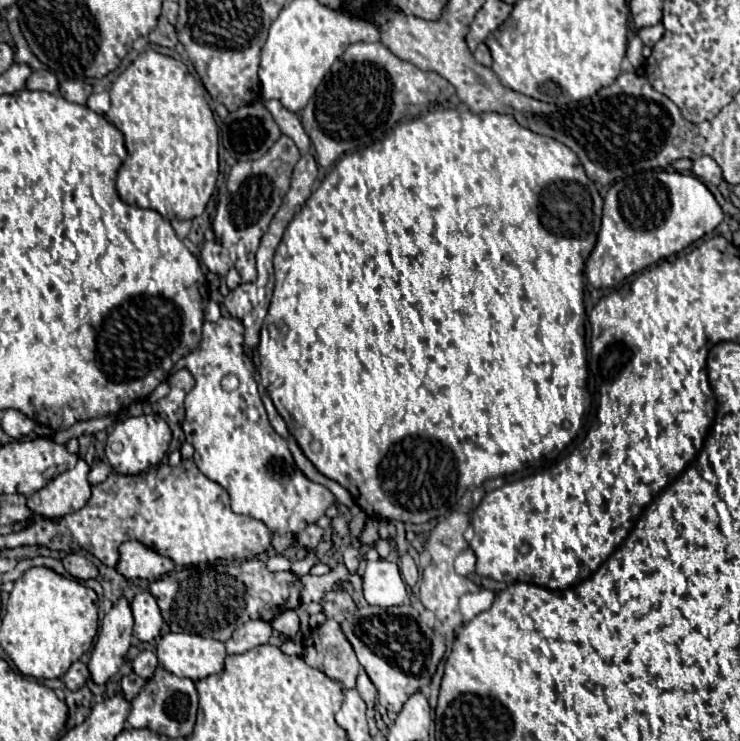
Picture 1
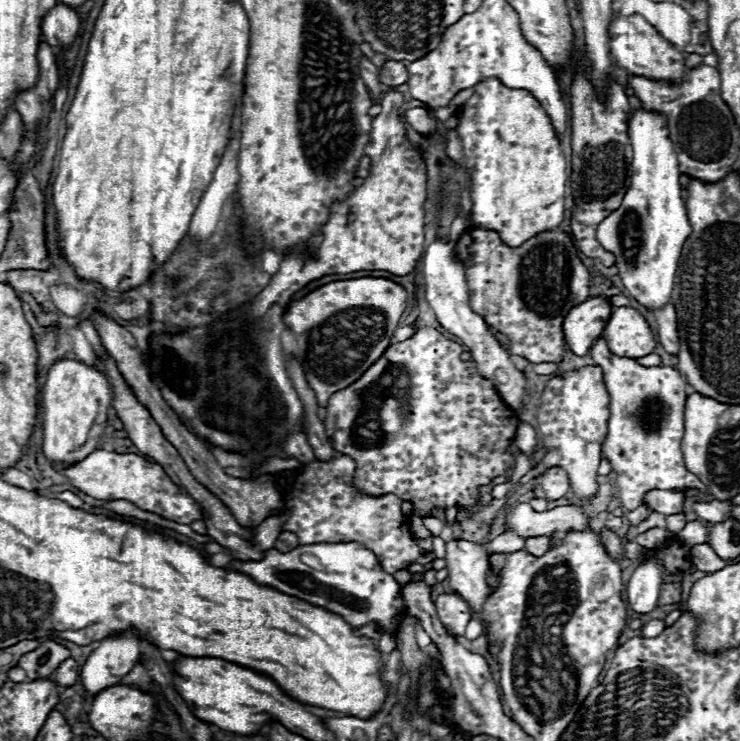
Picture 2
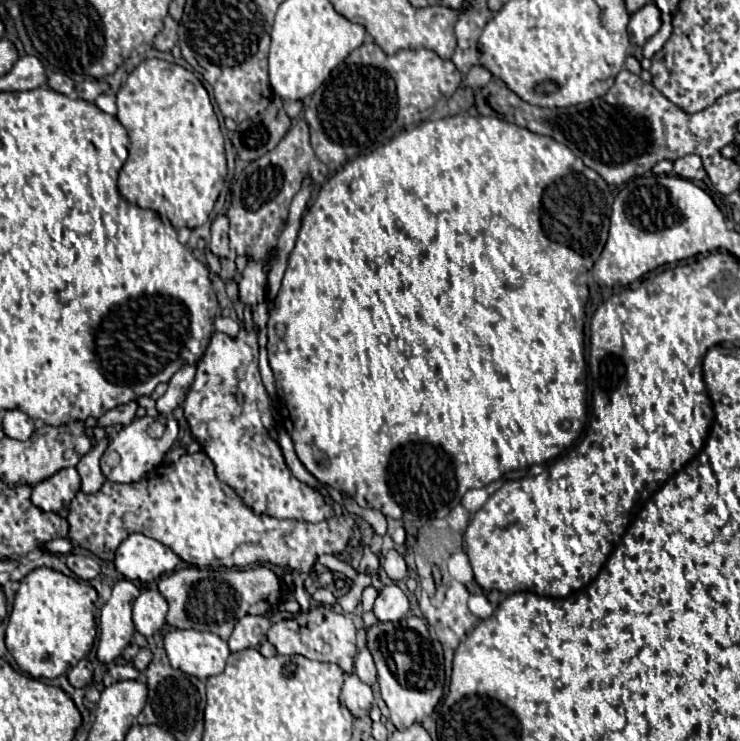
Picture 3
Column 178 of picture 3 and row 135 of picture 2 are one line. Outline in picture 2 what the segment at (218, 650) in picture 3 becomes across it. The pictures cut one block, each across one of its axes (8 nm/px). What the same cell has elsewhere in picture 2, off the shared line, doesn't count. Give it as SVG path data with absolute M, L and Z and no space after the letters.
M640 106L630 116L628 132L634 148L632 184L622 200L622 206L598 224L596 238L616 256L620 280L628 294L652 310L670 300L680 252L692 228L682 198L680 170L670 130L666 126L666 116Z

